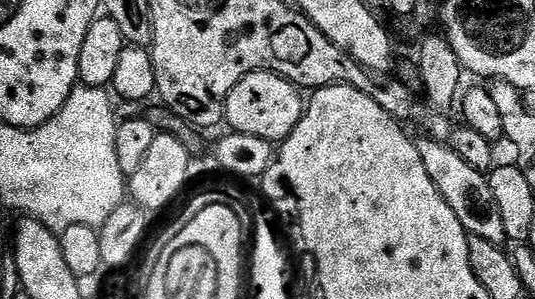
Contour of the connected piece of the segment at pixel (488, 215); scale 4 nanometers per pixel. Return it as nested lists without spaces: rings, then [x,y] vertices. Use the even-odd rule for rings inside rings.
[[[415,138],[417,152],[424,163],[424,169],[432,178],[432,183],[436,185],[452,211],[464,225],[468,235],[483,237],[486,241],[498,246],[503,246],[507,242],[504,233],[504,221],[501,220],[500,209],[497,208],[496,197],[493,196],[489,178],[483,173],[466,163],[460,155],[445,142],[434,141],[431,145],[426,145],[424,138]]]

